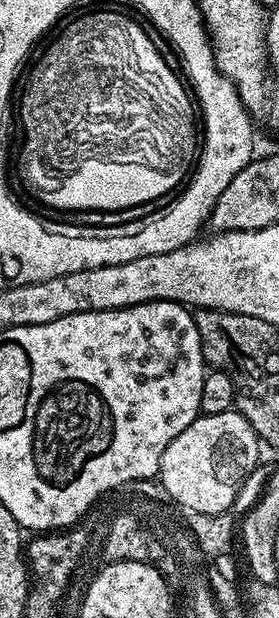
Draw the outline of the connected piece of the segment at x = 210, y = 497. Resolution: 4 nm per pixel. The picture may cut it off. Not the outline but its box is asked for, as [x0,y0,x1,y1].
[159,408,262,513]

